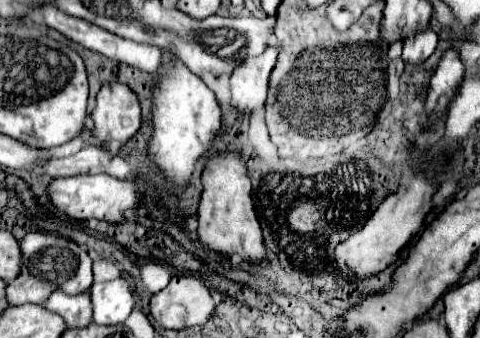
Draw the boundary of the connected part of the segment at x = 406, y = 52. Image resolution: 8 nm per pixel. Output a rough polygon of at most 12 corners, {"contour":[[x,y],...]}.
{"contour":[[431,28],[403,40],[403,60],[425,62],[439,36]]}

